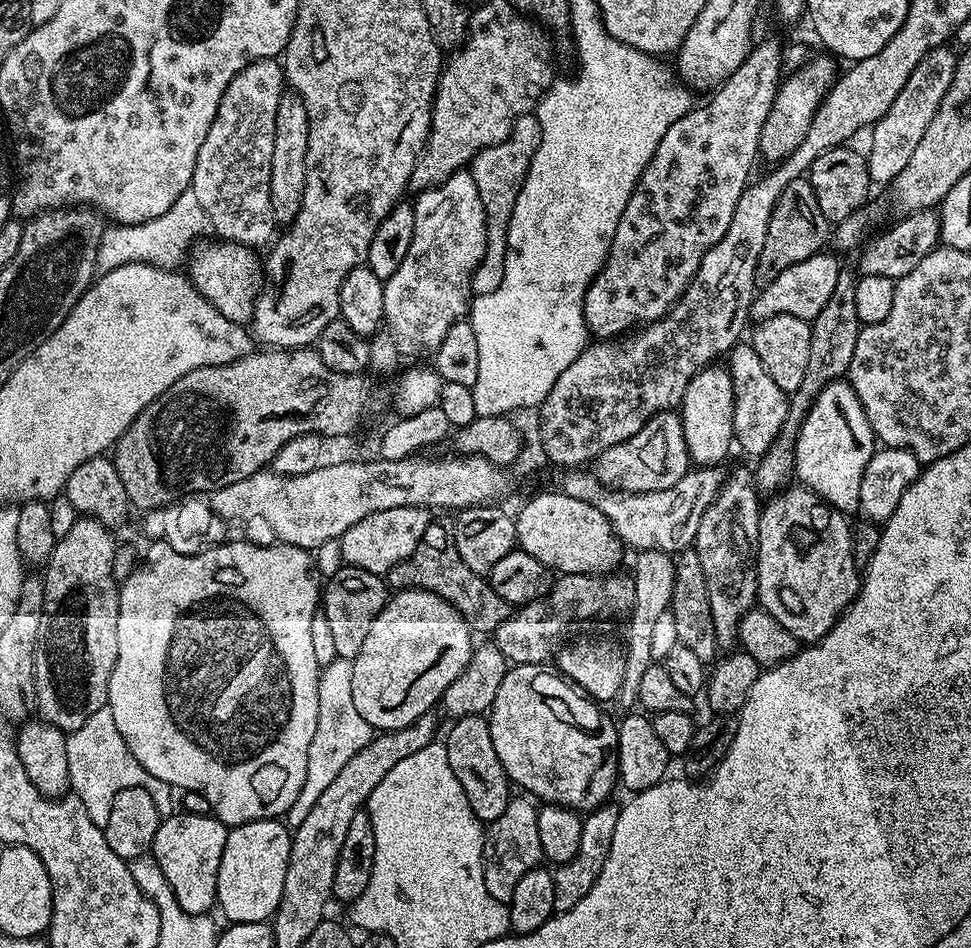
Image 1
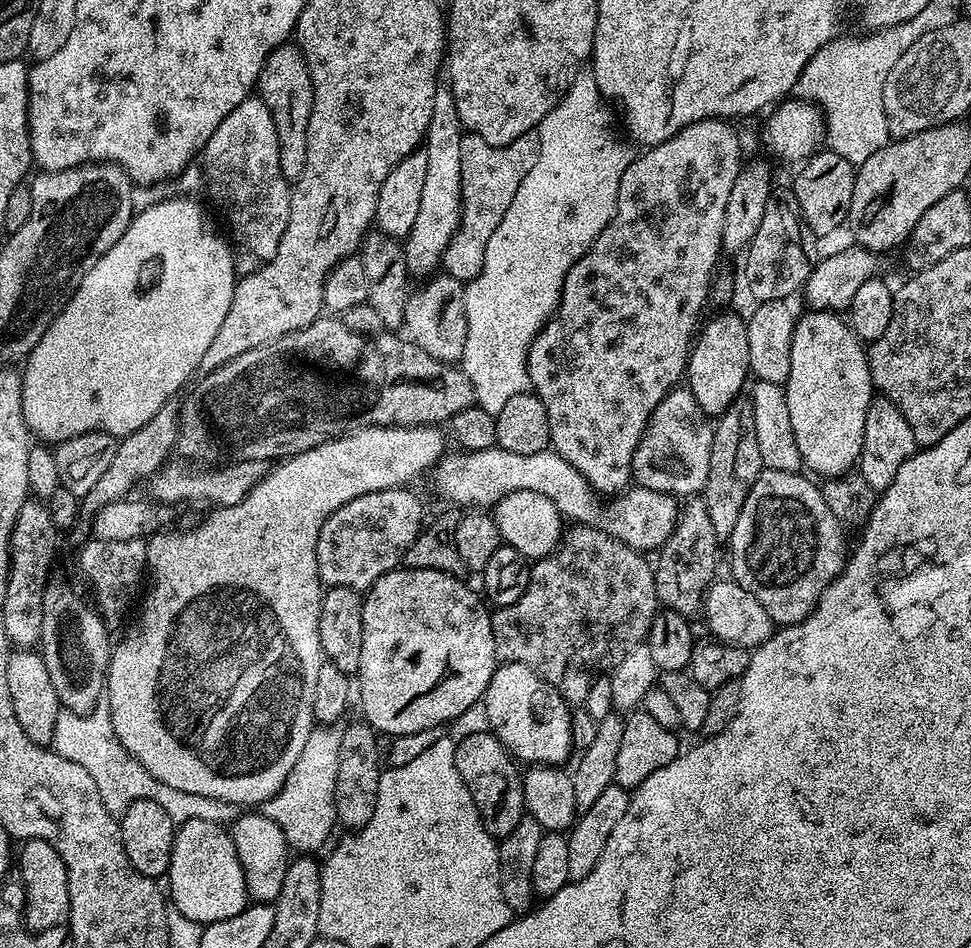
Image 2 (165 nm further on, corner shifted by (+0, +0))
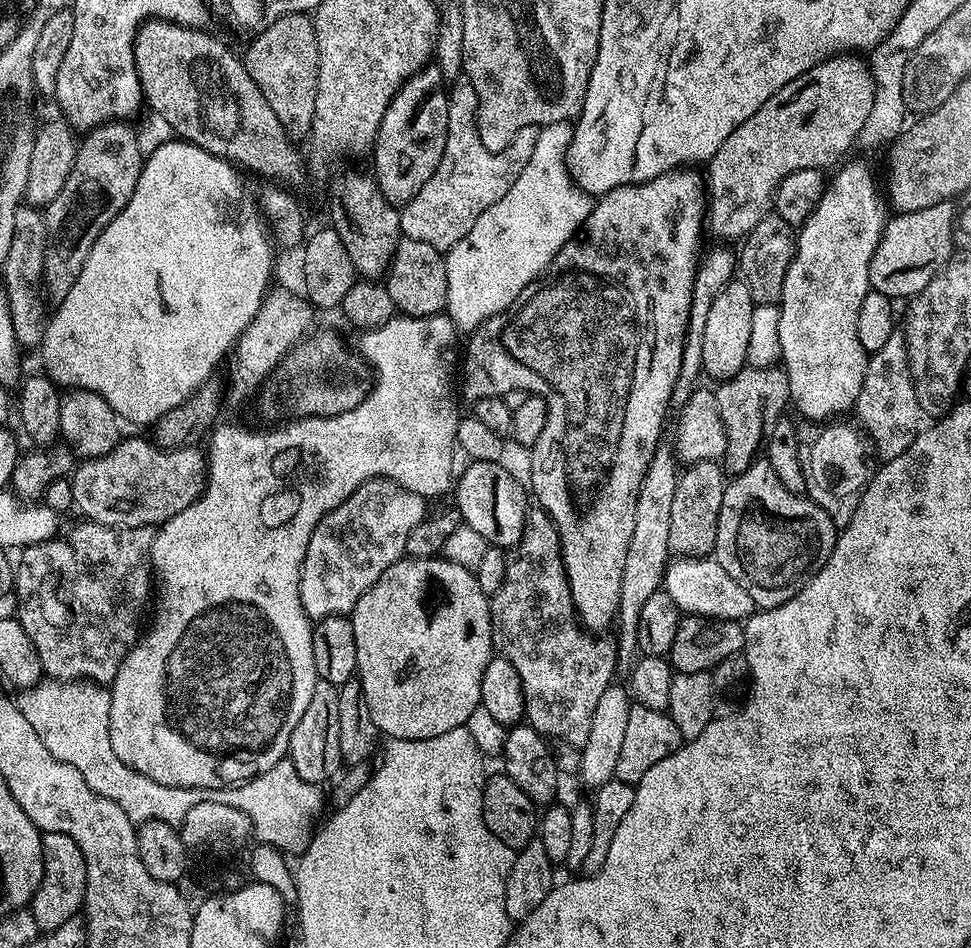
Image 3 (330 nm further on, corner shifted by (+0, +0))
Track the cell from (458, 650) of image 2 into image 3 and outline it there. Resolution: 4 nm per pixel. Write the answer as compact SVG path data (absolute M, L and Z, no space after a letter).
M401 558L394 566L385 570L382 578L378 578L378 582L374 582L374 586L370 586L370 590L366 590L362 598L358 598L358 602L350 613L350 619L354 626L354 646L358 650L356 663L358 679L366 694L366 706L370 706L370 718L374 718L374 726L380 733L394 740L421 740L422 738L438 738L438 734L446 734L446 730L465 727L470 714L473 714L475 708L481 705L482 674L486 674L486 666L494 655L492 606L482 586L478 586L473 569L463 568L443 558L427 560Z

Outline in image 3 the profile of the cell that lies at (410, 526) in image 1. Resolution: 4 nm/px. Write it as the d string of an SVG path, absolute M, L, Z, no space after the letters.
M368 480L362 486L358 486L358 490L354 490L354 494L358 494L358 500L350 502L350 498L346 498L348 503L348 512L346 512L346 528L338 528L334 532L334 522L340 524L338 520L327 520L322 522L322 526L314 526L314 534L310 534L310 546L306 546L306 558L304 564L300 567L300 597L302 598L302 606L306 610L308 619L315 622L317 620L325 620L328 616L348 616L353 606L358 602L358 598L362 598L362 594L366 594L366 590L370 590L370 586L374 586L374 582L378 582L378 578L382 578L382 574L390 566L394 566L406 553L406 538L410 538L410 530L414 530L414 526L418 526L426 519L426 511L424 512L425 497L414 494L410 490L406 490L402 486L398 486L392 480Z

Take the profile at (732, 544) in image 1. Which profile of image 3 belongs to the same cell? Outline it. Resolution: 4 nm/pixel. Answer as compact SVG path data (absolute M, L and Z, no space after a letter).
M783 367L749 368L731 376L715 389L718 414L726 434L726 450L723 467L729 473L739 474L746 471L758 459L765 447L770 426L785 415L784 407L789 407L788 374Z

